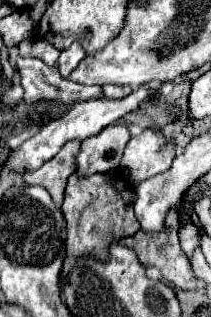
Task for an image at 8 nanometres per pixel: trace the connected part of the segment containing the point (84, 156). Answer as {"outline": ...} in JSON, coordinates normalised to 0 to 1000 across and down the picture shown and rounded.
{"outline":[[[507,394],[479,420],[403,438],[355,495],[355,552],[441,552],[507,546],[536,527],[564,527],[583,470],[621,420],[592,394]]]}

